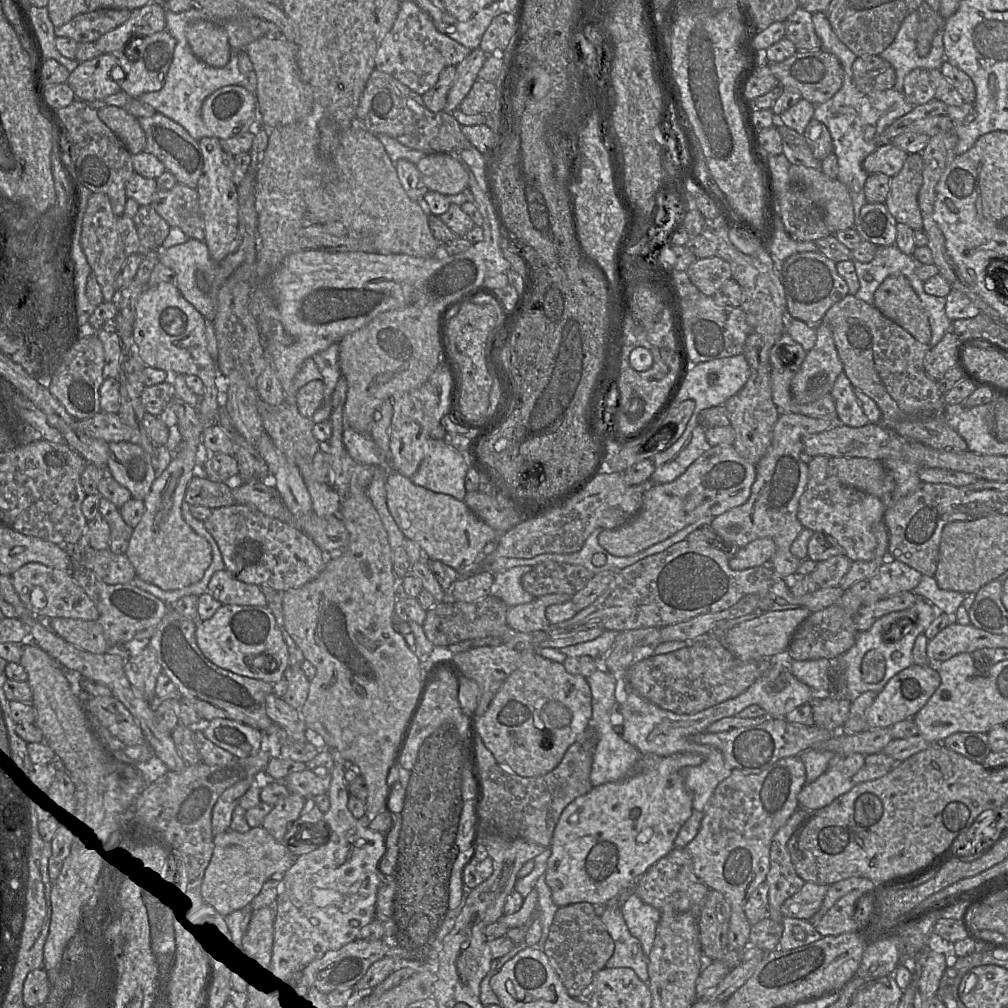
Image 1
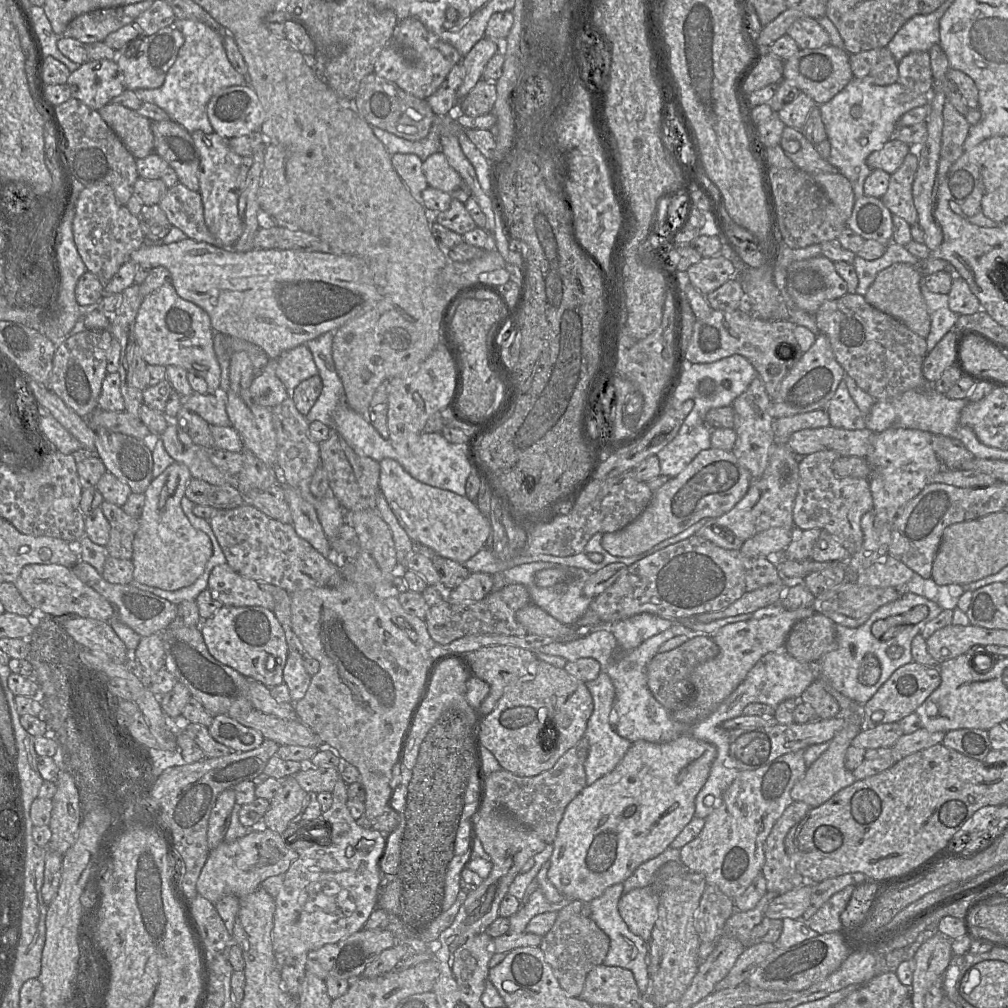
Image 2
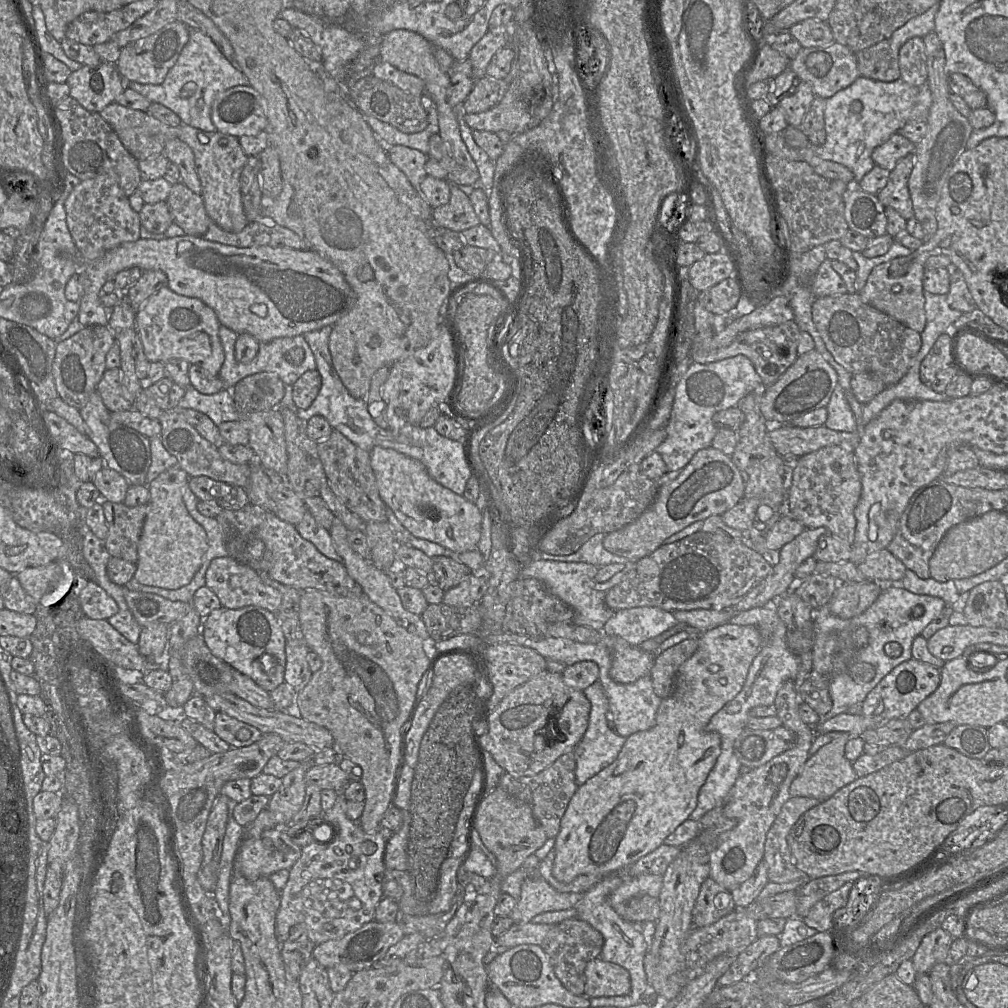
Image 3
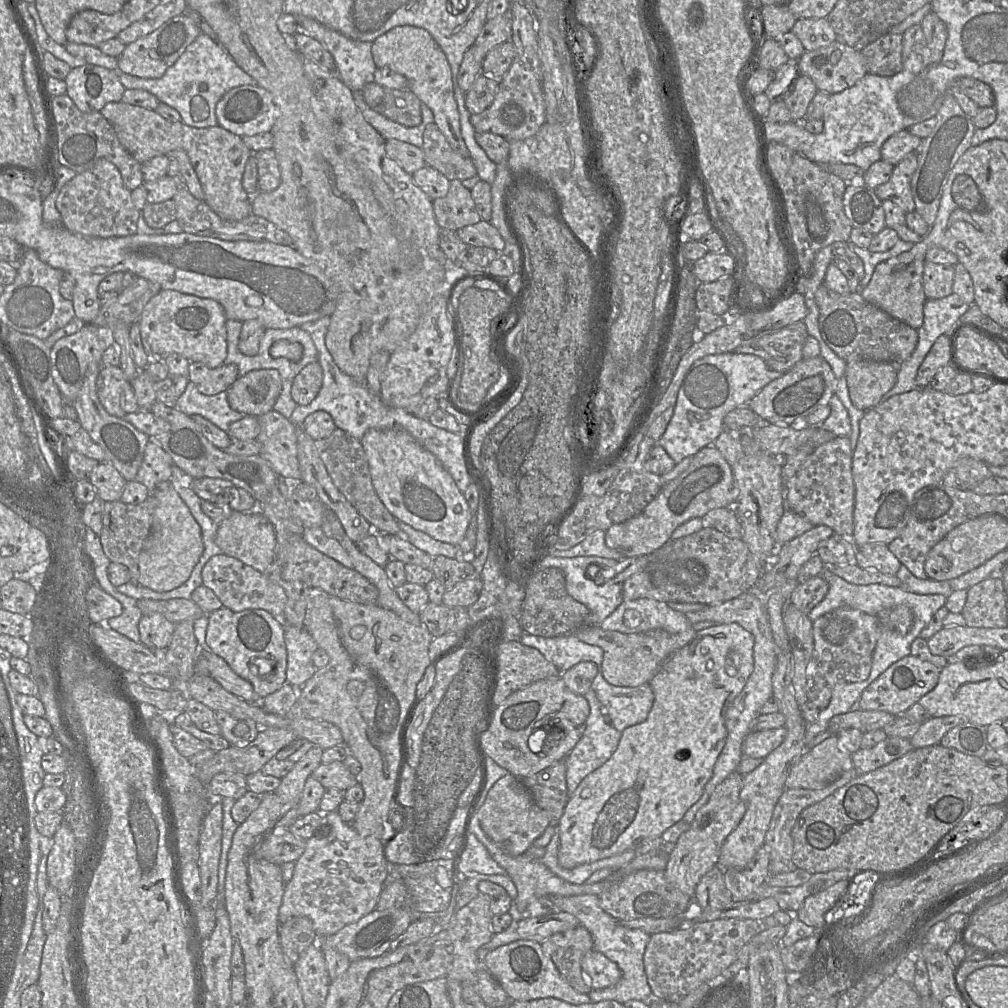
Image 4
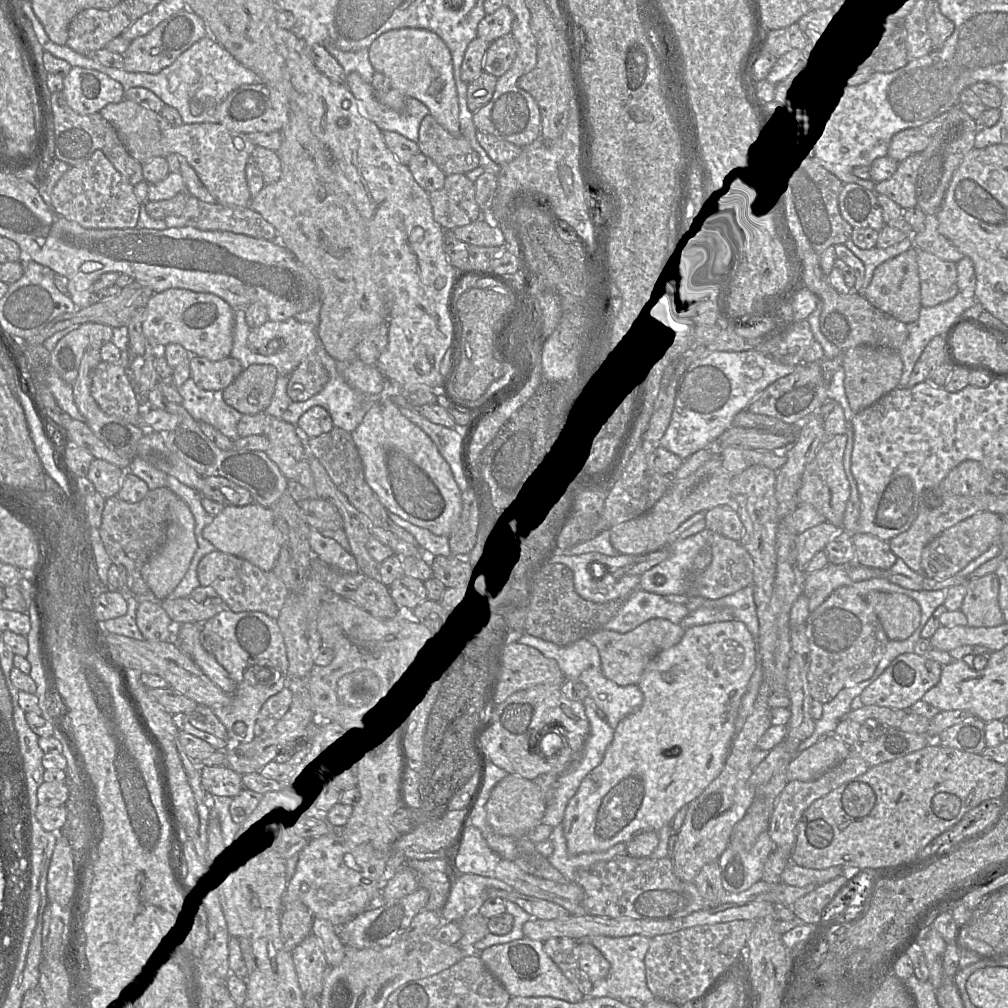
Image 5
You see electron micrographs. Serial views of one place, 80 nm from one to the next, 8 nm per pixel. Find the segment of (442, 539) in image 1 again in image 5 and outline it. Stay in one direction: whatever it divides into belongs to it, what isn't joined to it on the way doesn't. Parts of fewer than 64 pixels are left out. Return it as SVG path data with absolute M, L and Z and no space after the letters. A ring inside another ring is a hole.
M383 398L373 405L351 436L362 460L365 480L389 512L437 536L448 537L455 530L462 511L462 492L451 468L432 439L401 414L391 398Z

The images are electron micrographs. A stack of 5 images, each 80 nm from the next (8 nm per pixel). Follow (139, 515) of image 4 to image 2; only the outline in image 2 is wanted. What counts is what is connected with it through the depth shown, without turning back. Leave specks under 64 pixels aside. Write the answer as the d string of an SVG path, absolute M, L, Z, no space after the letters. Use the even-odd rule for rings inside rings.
M105 500L101 504L101 509L110 524L110 538L106 545L108 556L131 560L139 519L129 516L122 507Z

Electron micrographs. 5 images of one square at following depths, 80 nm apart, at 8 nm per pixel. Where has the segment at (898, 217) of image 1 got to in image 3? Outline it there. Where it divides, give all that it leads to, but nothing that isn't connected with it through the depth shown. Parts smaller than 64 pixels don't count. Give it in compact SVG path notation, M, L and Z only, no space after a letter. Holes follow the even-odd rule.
M914 153L899 160L890 172L887 185L876 195L884 207L895 209L905 220L914 217L908 185L914 163Z

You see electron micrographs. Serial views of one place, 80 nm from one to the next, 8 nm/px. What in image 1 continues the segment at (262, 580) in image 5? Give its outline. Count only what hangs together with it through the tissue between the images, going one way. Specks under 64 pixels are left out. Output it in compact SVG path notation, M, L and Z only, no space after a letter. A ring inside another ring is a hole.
M227 570L216 571L212 575L207 592L222 605L267 607L266 598L259 586L241 582Z

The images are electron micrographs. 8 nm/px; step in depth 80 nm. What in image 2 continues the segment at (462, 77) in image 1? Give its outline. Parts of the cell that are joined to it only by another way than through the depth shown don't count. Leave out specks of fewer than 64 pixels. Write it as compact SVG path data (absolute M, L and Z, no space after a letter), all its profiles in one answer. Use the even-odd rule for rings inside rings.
M488 38L480 39L464 56L461 64L465 68L465 77L457 89L457 100L462 100L482 78L482 72L488 61L497 53L498 46Z

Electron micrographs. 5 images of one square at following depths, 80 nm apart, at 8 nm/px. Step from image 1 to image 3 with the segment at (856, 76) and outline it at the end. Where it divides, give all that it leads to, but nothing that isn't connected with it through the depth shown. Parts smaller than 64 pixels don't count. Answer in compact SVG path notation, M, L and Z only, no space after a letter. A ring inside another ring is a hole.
M890 39L856 52L860 76L882 82L893 82L900 78L900 47Z

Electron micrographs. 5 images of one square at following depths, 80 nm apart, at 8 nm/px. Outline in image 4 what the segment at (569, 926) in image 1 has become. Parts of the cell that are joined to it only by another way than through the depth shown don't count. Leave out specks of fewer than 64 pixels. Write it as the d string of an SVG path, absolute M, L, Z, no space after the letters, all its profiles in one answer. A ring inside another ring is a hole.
M582 925L556 933L541 943L542 950L555 964L561 977L577 992L588 994L590 983L582 972L581 962L593 950L591 933Z

